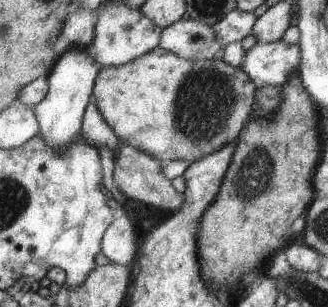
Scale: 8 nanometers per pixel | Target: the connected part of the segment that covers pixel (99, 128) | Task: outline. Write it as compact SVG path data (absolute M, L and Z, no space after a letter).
M90 99L84 111L80 135L81 139L95 148L96 151L100 147L106 147L112 150L114 157L118 154L121 142L102 118L92 99Z

